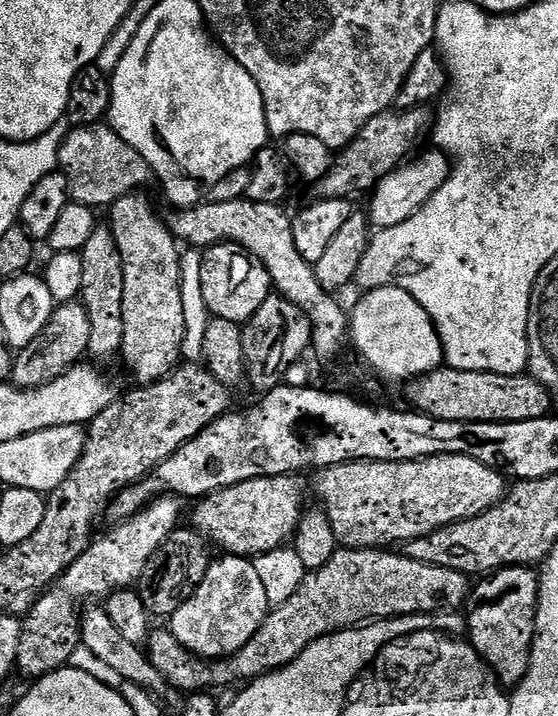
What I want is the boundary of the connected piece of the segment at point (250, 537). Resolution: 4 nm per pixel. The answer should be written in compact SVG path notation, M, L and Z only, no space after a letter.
M299 475L267 476L212 492L192 512L191 527L230 556L255 558L285 547L304 517L304 484Z

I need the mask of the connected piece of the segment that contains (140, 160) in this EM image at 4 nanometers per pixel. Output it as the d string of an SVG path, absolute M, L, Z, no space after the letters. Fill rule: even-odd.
M101 122L98 124L91 124L85 128L73 127L69 131L68 136L62 142L60 147L60 163L58 165L59 171L64 173L64 177L68 180L68 190L71 199L78 204L85 204L87 208L93 210L107 209L109 206L121 200L123 196L131 196L140 188L148 179L153 179L154 168L148 160L143 156L145 153L141 151L135 143L122 139L115 130L107 123Z

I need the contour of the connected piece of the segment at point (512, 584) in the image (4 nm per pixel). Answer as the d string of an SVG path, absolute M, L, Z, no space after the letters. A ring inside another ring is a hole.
M531 567L502 568L474 588L472 613L466 616L466 636L476 653L496 672L500 683L515 686L528 673L536 633L540 577ZM476 600L476 605L475 604Z

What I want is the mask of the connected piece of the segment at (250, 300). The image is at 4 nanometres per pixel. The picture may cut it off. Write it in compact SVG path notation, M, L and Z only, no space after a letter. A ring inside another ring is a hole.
M233 243L215 244L203 253L201 284L203 307L208 307L212 316L226 318L238 325L247 322L274 292L266 266L257 256Z

